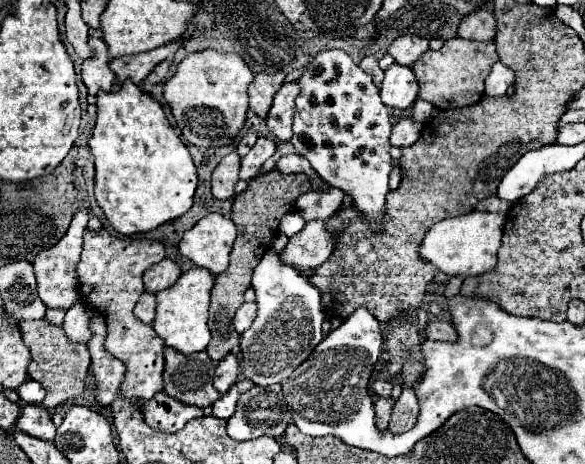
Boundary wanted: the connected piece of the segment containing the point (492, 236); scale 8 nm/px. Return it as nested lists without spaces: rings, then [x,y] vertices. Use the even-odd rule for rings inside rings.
[[[469,212],[463,216],[447,218],[437,222],[425,236],[421,244],[421,256],[435,264],[441,272],[447,272],[449,276],[481,276],[483,272],[491,272],[497,266],[497,250],[501,246],[503,236],[503,214],[491,214],[491,212]]]

